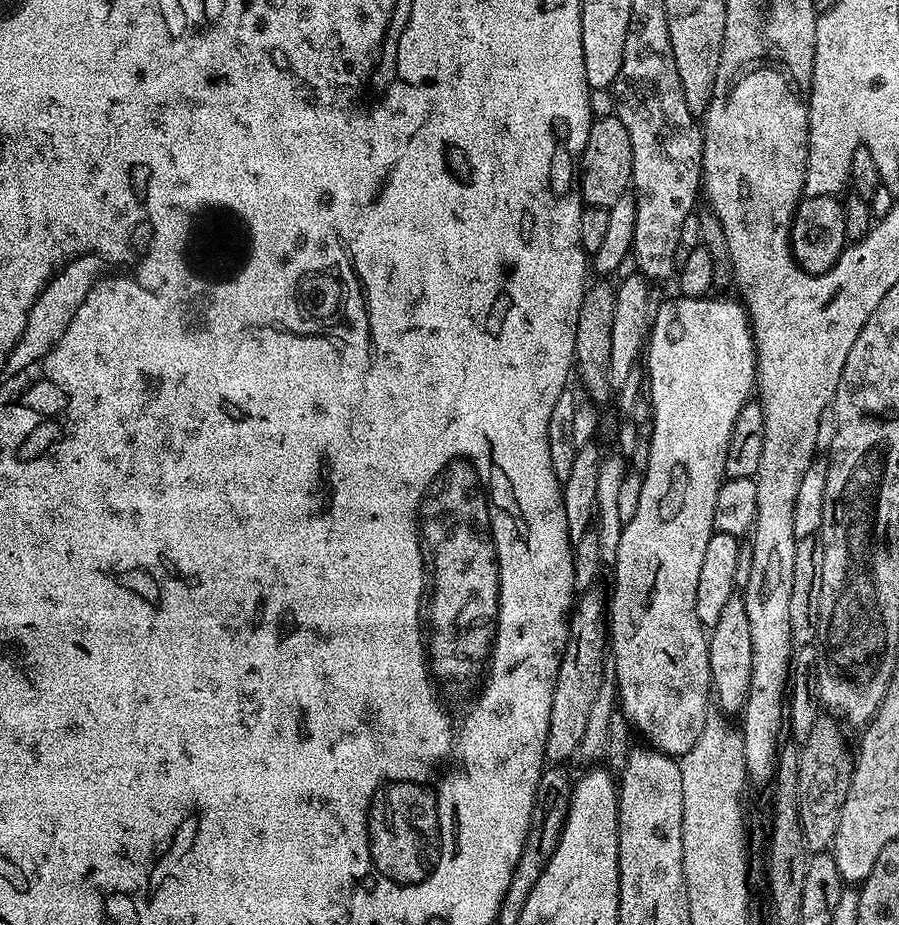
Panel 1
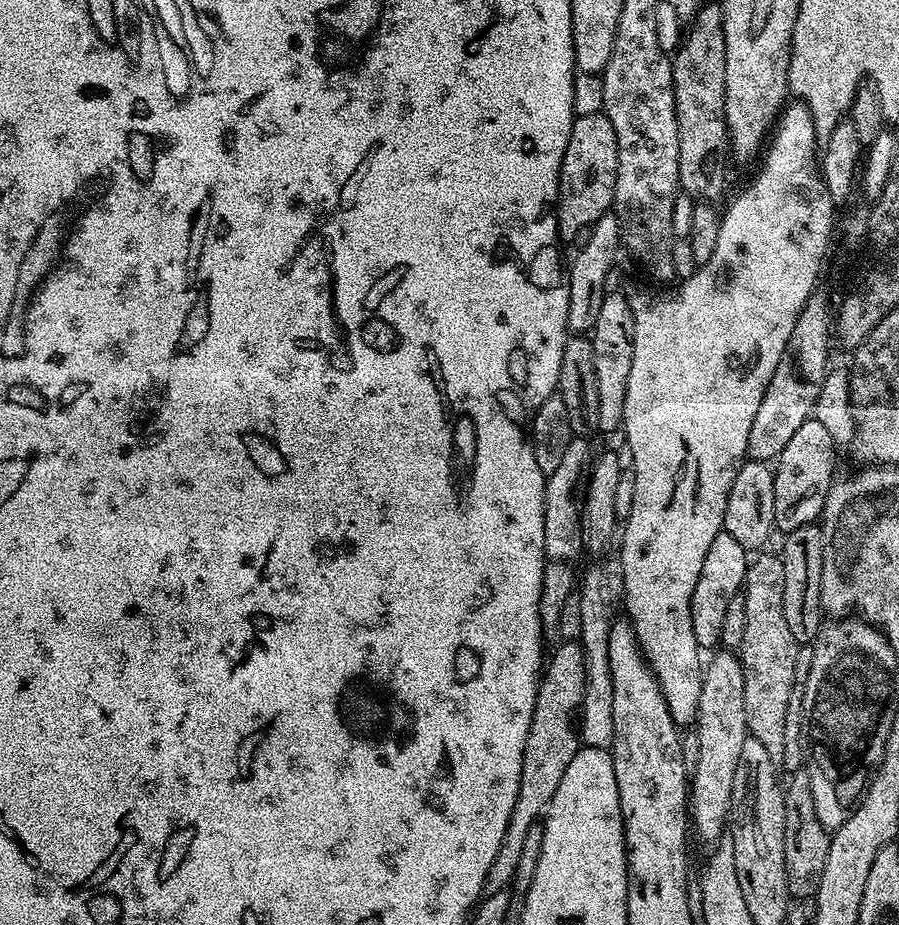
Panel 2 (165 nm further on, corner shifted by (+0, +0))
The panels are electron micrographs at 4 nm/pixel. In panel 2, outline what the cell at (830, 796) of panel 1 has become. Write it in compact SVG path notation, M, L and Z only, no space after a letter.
M807 771L791 773L784 788L784 861L786 862L786 886L789 897L811 901L822 882L822 870L826 870L826 854L830 854L832 837L829 829L818 822L814 810L814 794Z

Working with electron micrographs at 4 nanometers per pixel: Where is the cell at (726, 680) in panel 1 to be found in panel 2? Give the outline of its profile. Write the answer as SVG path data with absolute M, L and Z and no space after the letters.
M720 650L715 653L716 657L712 661L707 661L704 670L704 681L702 682L702 698L698 698L698 714L694 721L694 729L696 728L696 773L693 771L690 776L690 824L694 829L694 836L700 840L716 840L719 841L720 835L725 835L726 825L730 820L730 809L732 806L732 787L734 786L734 770L738 770L738 757L742 754L742 742L750 739L748 735L748 727L746 726L746 682L742 674L742 662L739 655L732 650Z

